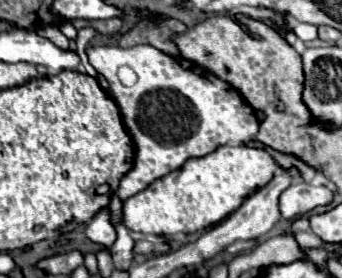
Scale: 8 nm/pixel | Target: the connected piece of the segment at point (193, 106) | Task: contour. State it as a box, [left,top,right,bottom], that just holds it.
[88,45,258,201]

